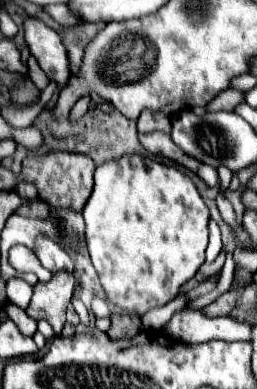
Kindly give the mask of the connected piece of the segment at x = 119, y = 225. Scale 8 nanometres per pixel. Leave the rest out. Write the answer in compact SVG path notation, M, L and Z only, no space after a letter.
M125 155L97 167L93 193L83 209L83 217L87 225L89 255L107 301L127 313L143 317L149 309L167 305L205 263L205 249L209 243L209 207L185 173L177 171L173 165L157 161L155 157Z

